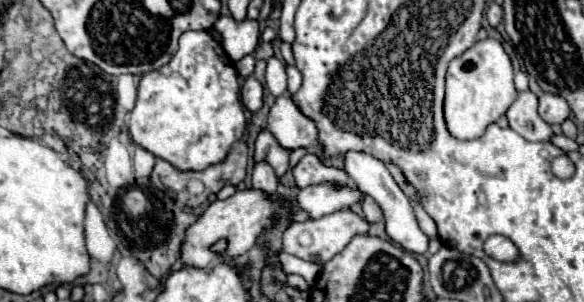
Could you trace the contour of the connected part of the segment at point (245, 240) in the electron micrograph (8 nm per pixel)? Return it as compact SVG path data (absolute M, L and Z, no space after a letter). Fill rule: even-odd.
M242 190L242 192L236 192L234 196L230 196L226 200L214 200L204 210L204 214L194 224L190 224L186 228L186 236L184 236L184 242L180 248L182 264L194 266L194 268L208 268L212 262L222 258L218 252L212 250L212 246L218 240L228 242L224 258L242 256L244 252L248 252L256 244L260 232L264 232L264 228L272 224L278 208L280 208L280 204L268 200L268 196L260 190Z

